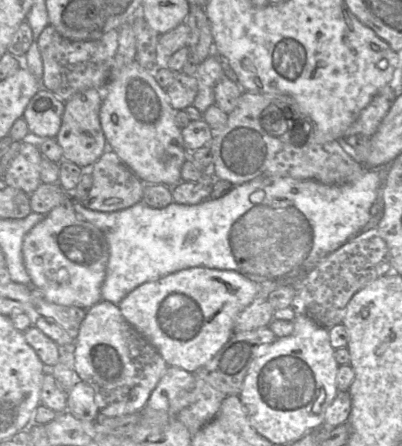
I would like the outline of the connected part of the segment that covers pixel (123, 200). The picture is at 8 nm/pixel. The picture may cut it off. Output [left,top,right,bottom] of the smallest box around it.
[81,150,145,212]

